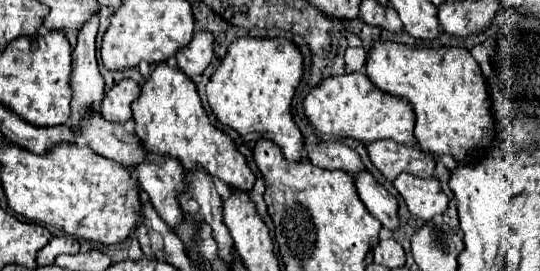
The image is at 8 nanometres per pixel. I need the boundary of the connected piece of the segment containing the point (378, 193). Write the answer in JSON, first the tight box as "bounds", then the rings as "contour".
{"bounds":[356,172,400,230],"contour":[[[370,172],[366,174],[356,174],[356,190],[364,206],[382,222],[384,228],[388,230],[398,230],[400,228],[400,216],[398,216],[398,200],[384,188],[380,186]]]}

